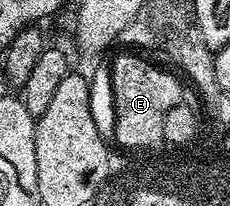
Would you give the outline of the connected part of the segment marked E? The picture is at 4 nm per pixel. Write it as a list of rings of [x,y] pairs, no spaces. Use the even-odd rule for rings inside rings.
[[[120,52],[124,53],[118,54],[110,61],[114,111],[116,112],[114,141],[115,144],[120,144],[121,150],[128,151],[132,145],[140,148],[141,145],[152,145],[152,141],[160,141],[160,121],[166,119],[170,107],[181,104],[181,78],[175,72],[172,74],[167,73],[164,69],[159,69],[154,62],[147,61],[147,59],[152,59],[139,52]]]

